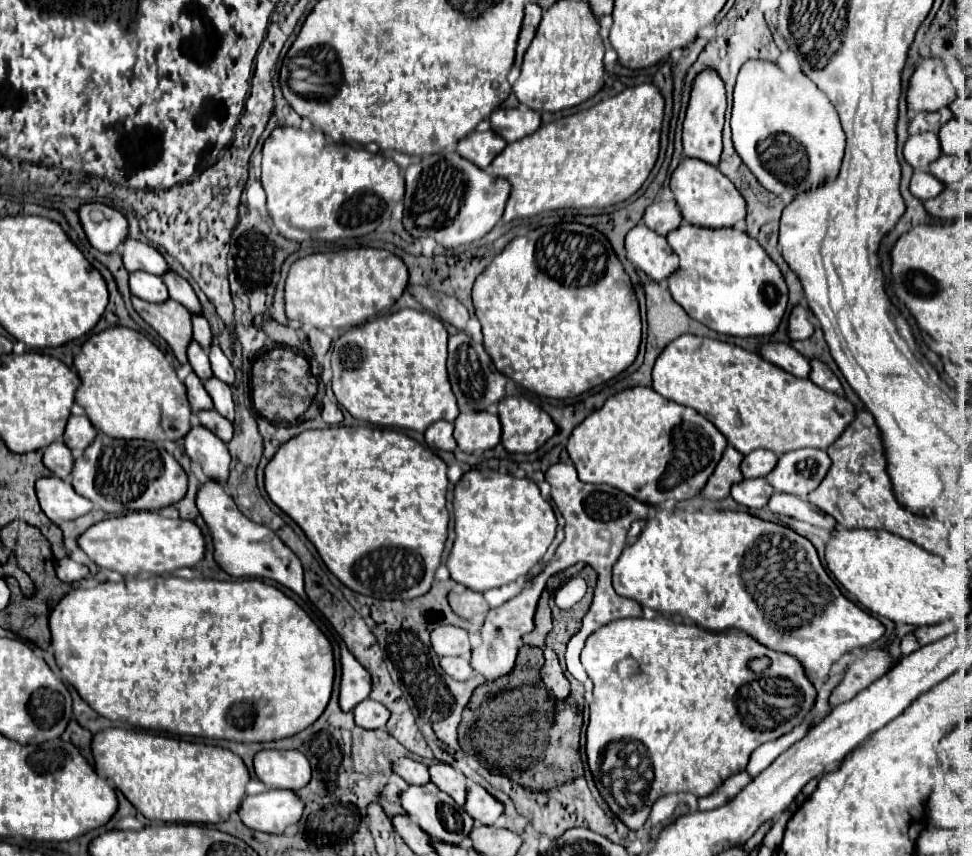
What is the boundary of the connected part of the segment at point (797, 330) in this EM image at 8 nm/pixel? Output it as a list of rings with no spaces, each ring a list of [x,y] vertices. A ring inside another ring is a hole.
[[[802,301],[802,305],[792,309],[792,313],[788,317],[788,337],[790,337],[790,341],[802,341],[802,339],[808,339],[812,333],[814,333],[814,329],[806,315],[806,301]]]

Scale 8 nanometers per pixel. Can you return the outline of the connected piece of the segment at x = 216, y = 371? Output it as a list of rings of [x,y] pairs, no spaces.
[[[216,339],[212,341],[212,345],[208,349],[208,357],[210,357],[210,363],[212,363],[213,375],[220,377],[224,383],[232,385],[236,379],[235,371],[232,369],[232,365],[230,365],[228,357],[222,353],[222,349],[220,349]]]

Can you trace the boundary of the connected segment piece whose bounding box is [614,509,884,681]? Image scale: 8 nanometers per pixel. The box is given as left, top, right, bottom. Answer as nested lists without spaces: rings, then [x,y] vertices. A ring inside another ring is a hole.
[[[654,509],[636,543],[628,545],[614,565],[614,589],[642,607],[664,615],[680,615],[710,631],[740,629],[760,645],[796,657],[810,681],[828,677],[830,667],[842,655],[858,647],[868,647],[884,635],[884,625],[874,615],[842,595],[806,537],[744,511],[690,513]]]

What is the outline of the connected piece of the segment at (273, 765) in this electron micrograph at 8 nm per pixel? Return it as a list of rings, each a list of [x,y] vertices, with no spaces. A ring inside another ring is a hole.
[[[258,751],[254,757],[256,777],[268,789],[300,789],[308,783],[310,765],[300,751]]]

